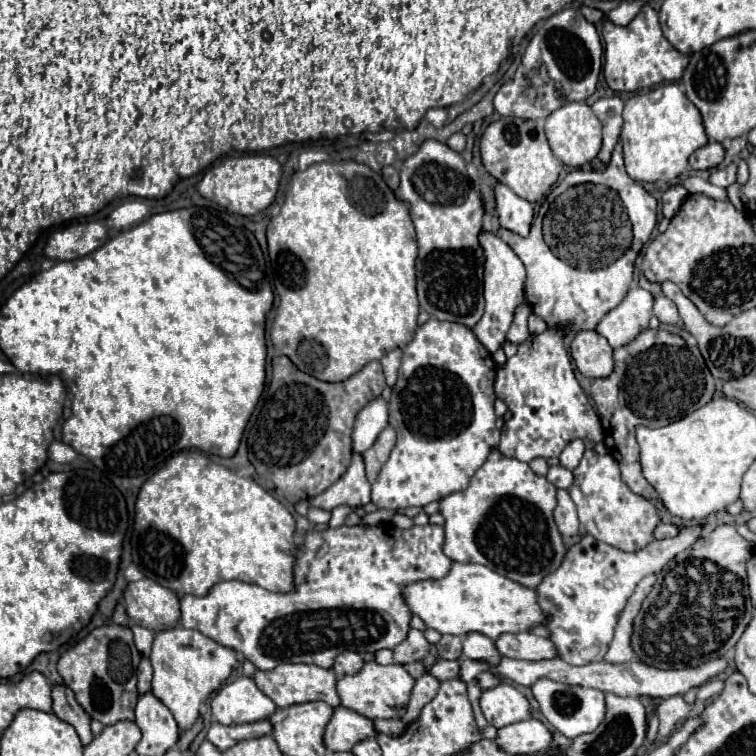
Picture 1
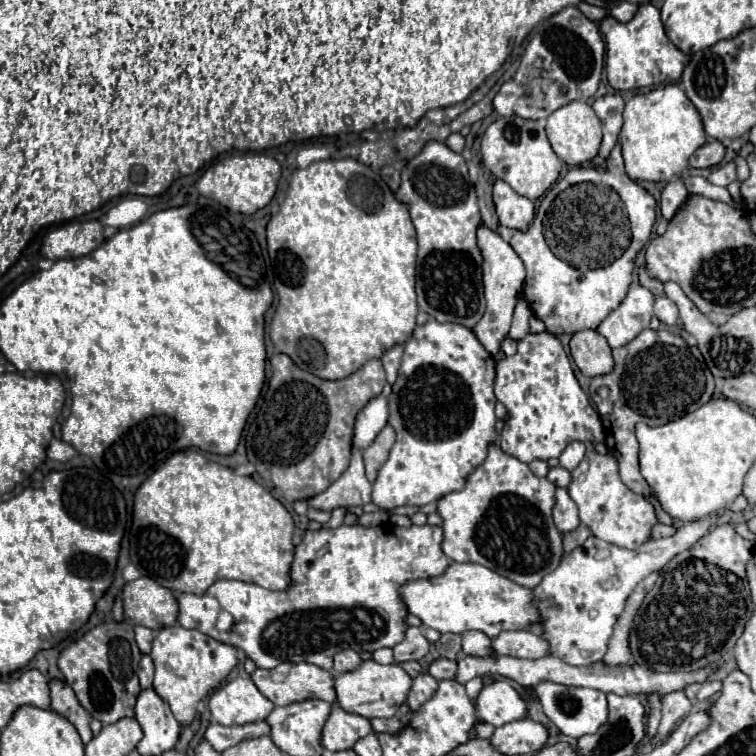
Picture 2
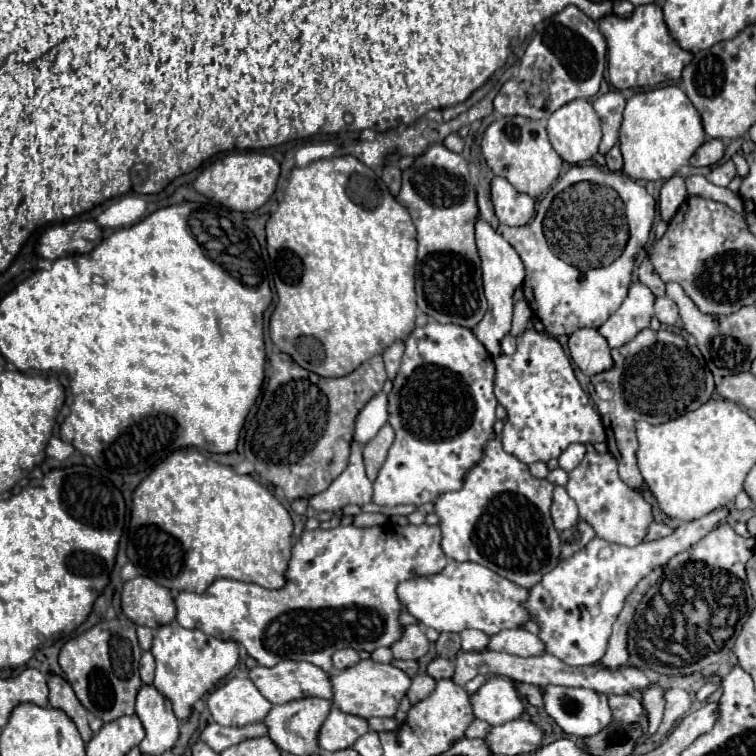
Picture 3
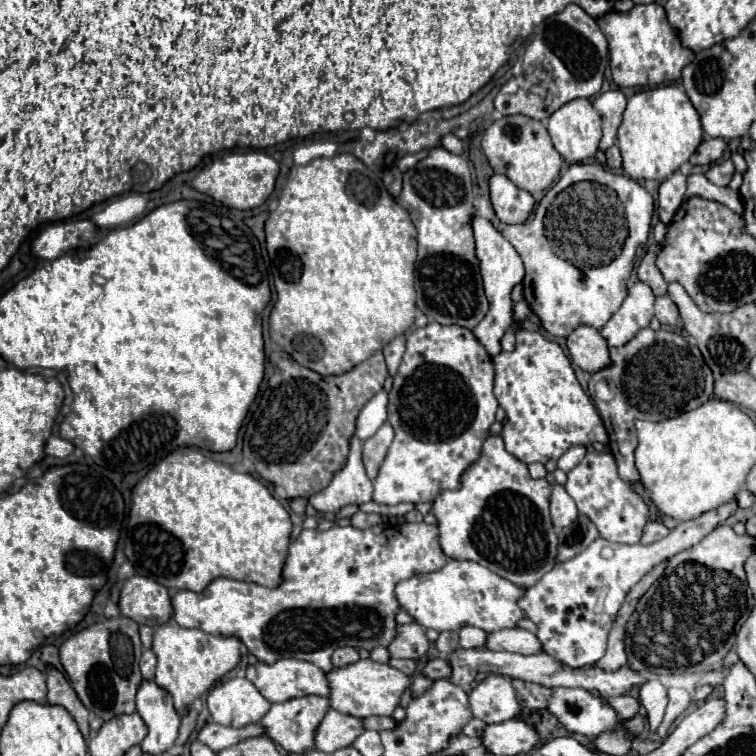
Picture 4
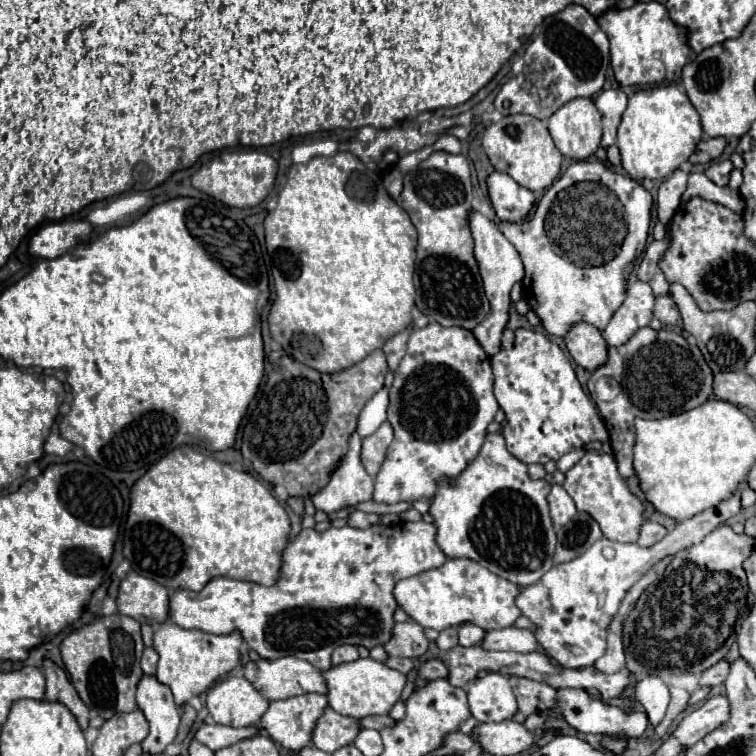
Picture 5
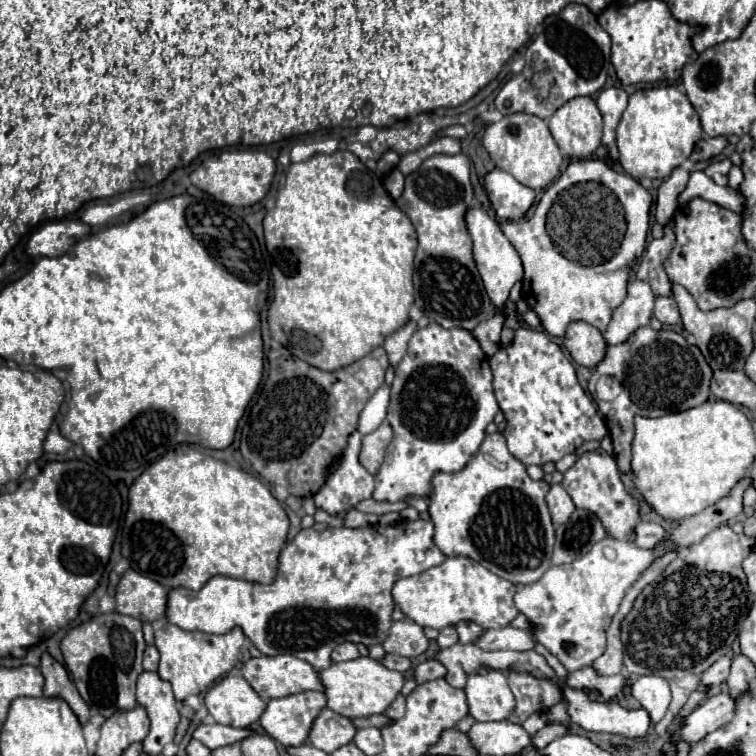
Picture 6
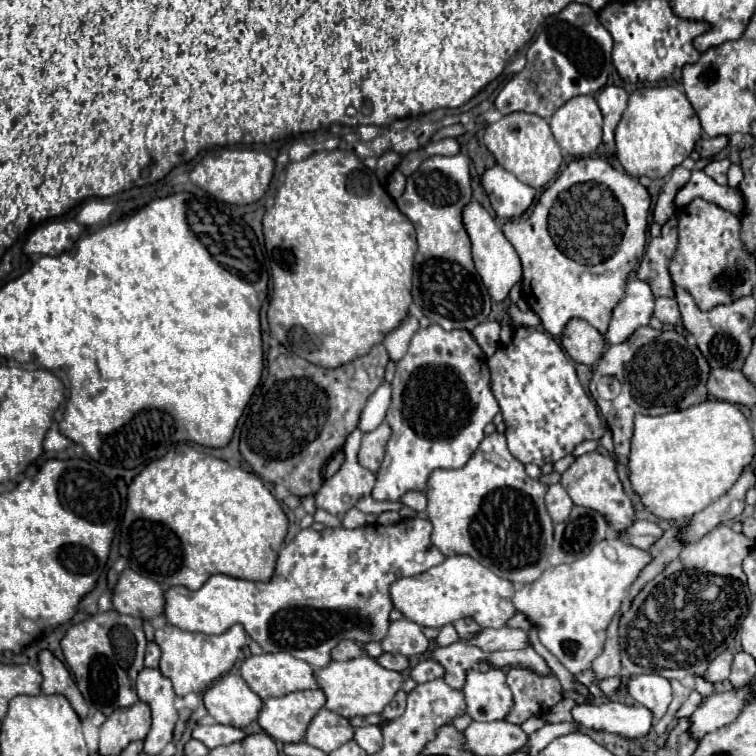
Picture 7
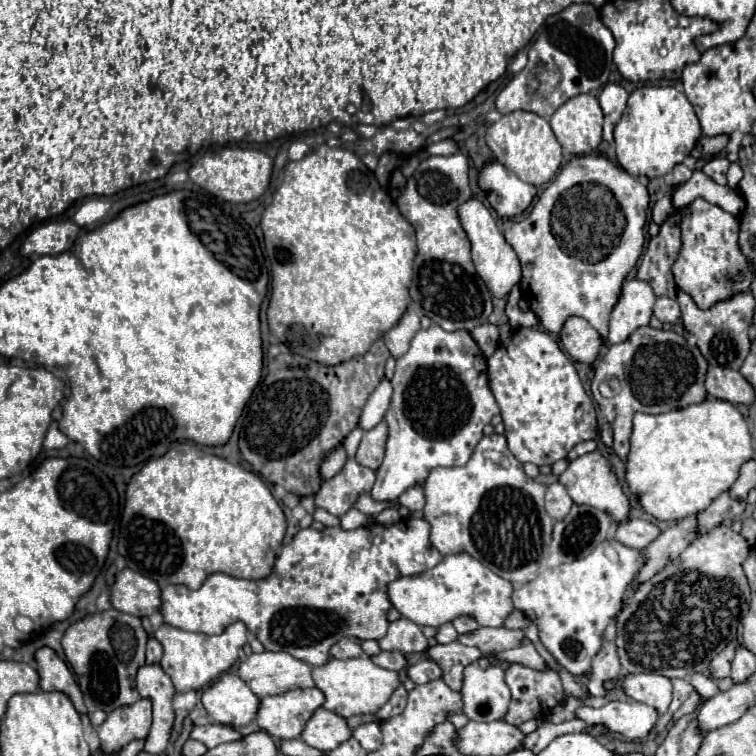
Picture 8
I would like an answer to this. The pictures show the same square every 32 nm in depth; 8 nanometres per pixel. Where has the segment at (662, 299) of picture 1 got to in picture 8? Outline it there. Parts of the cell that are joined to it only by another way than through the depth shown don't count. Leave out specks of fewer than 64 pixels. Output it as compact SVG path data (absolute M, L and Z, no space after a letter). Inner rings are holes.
M656 298L656 306L654 306L654 316L660 322L668 322L668 324L676 324L680 320L680 306L676 300L672 298Z

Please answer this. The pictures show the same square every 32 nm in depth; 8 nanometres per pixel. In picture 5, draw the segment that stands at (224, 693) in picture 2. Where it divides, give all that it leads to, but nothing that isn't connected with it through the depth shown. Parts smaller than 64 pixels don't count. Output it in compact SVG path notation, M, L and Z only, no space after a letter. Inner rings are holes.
M228 676L208 690L206 708L214 722L244 728L260 720L268 710L268 700L262 698L246 678Z

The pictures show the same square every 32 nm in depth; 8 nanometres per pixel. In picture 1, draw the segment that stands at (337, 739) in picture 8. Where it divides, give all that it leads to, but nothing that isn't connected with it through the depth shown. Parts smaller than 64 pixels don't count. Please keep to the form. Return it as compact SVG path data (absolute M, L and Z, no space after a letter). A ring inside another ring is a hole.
M342 706L334 708L334 714L324 730L324 746L332 752L346 752L368 736L376 736L372 720L366 716L346 710Z

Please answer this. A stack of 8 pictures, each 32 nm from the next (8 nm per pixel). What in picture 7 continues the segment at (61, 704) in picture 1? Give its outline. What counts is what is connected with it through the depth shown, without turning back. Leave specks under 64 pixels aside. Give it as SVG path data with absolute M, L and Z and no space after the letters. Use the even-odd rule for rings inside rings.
M42 650L38 654L38 670L44 678L42 680L42 692L44 694L62 694L62 696L66 696L70 700L72 708L76 710L76 714L80 718L86 718L88 706L86 706L76 682L72 680L72 674L64 666L64 662L60 662L50 650Z

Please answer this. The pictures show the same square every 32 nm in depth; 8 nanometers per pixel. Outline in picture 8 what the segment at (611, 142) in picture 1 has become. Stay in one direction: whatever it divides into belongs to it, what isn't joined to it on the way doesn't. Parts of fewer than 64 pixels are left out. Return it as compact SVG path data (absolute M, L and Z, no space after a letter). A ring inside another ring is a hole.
M608 84L598 94L598 102L604 112L602 137L606 142L612 142L612 130L626 108L626 100L628 100L628 92L620 84Z

